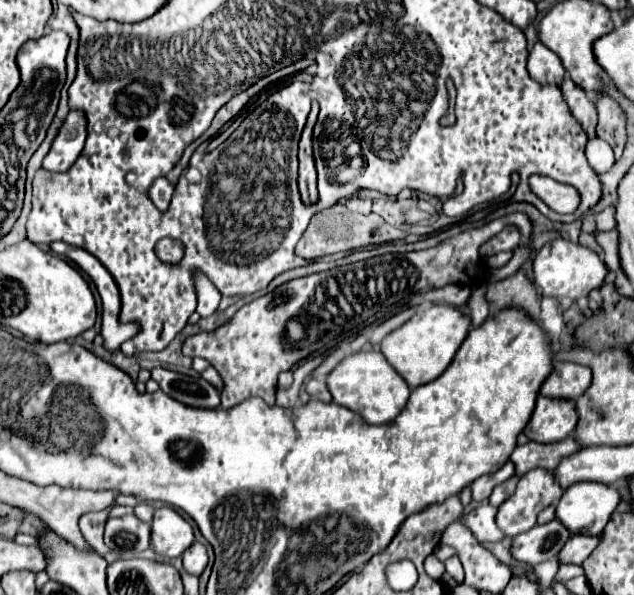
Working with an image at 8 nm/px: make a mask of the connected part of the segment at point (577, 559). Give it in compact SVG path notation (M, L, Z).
M571 535L565 543L565 547L559 551L557 559L561 565L573 563L573 565L581 565L591 551L597 547L599 537L589 537L589 535Z

